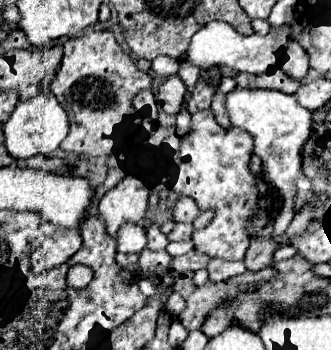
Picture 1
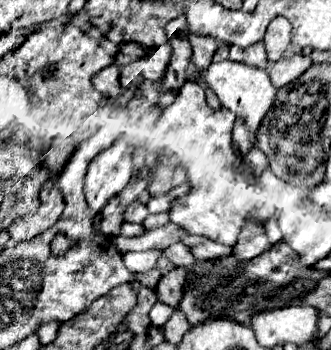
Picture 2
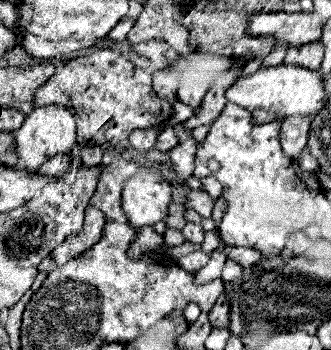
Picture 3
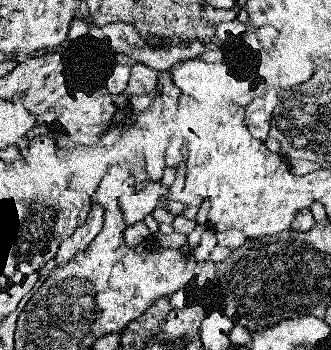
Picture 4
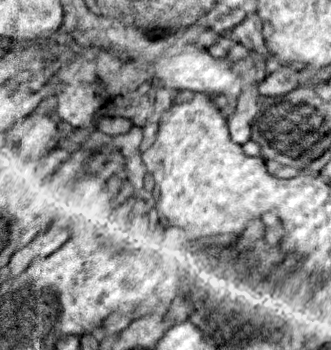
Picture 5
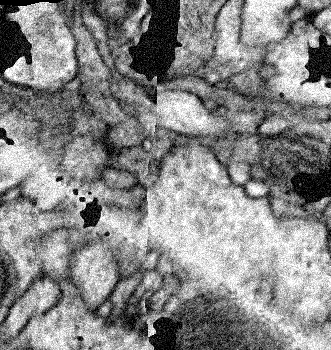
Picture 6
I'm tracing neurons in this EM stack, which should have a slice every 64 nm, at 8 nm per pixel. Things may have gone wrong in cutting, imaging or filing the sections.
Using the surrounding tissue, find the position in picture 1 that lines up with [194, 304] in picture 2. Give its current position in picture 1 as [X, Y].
[209, 326]

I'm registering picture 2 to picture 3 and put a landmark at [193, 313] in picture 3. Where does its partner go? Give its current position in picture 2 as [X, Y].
[133, 292]

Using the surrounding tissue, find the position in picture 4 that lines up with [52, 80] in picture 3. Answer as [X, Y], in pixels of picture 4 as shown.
[15, 70]

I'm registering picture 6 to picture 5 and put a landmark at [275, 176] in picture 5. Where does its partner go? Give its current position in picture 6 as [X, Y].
[278, 217]

